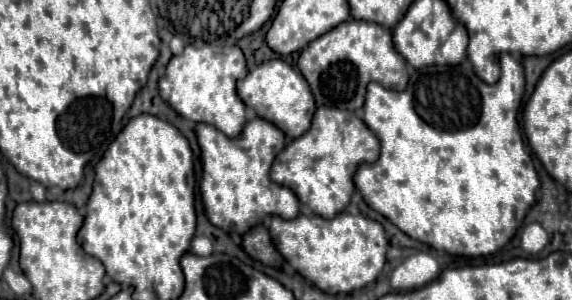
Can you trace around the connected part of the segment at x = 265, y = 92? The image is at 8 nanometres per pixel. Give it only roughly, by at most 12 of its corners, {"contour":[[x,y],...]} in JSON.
{"contour":[[281,59],[237,83],[249,111],[289,141],[311,127],[315,101]]}

